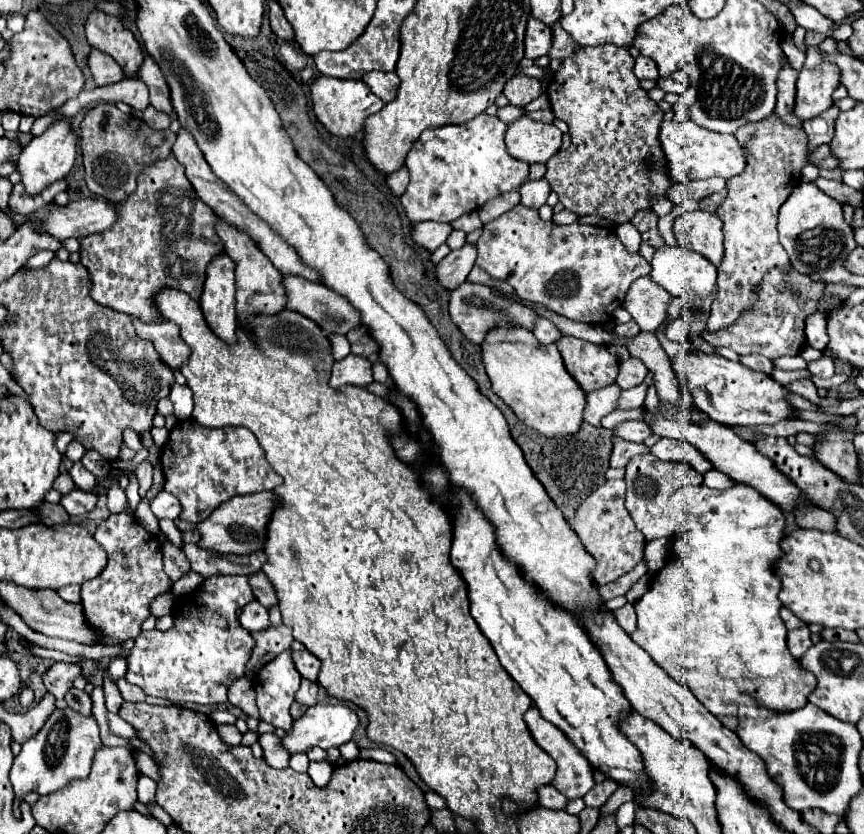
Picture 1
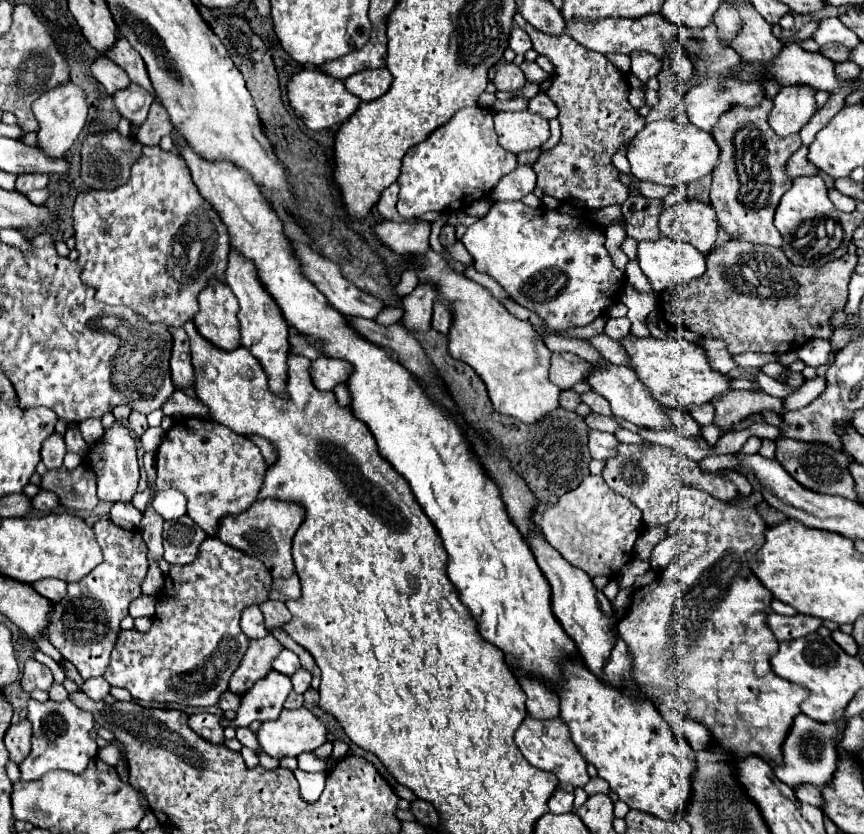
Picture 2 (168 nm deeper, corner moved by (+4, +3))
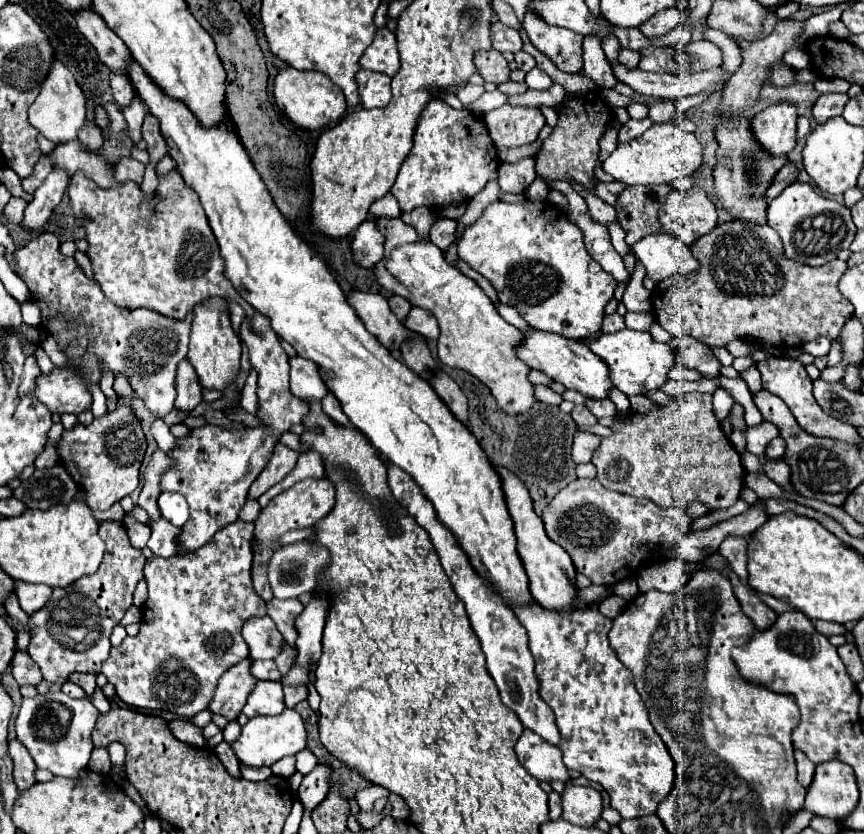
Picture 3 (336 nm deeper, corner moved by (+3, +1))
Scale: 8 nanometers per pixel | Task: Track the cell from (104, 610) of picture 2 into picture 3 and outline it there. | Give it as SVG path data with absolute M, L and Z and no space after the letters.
M101 522L99 536L107 544L99 570L93 576L79 578L73 586L53 588L51 600L29 618L31 644L27 652L41 668L43 680L51 684L63 684L71 672L101 672L101 664L111 650L111 630L133 604L133 590L143 578L143 566L147 560L139 548L131 546L121 522Z

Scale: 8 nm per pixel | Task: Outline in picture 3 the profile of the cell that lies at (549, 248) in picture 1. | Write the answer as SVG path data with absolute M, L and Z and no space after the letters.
M495 200L485 208L483 216L475 224L465 228L457 244L457 252L459 258L483 274L497 292L507 288L507 306L513 306L533 328L555 332L565 338L583 340L597 332L603 322L603 310L613 298L613 290L617 286L617 280L587 254L579 226L569 222L567 214L551 202L527 200L523 204L507 204L503 200Z

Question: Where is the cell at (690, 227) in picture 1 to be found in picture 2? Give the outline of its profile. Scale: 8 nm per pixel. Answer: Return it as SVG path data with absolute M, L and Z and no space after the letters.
M684 198L682 202L664 208L658 228L664 236L696 246L702 254L708 254L716 242L716 212L710 204L696 198Z

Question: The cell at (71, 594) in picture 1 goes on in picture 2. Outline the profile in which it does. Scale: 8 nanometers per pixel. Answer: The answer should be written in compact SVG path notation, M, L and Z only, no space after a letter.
M48 578L48 580L38 580L36 584L32 584L32 588L34 588L40 596L44 596L44 598L48 598L48 600L52 600L52 602L58 602L58 600L64 598L66 582Z

